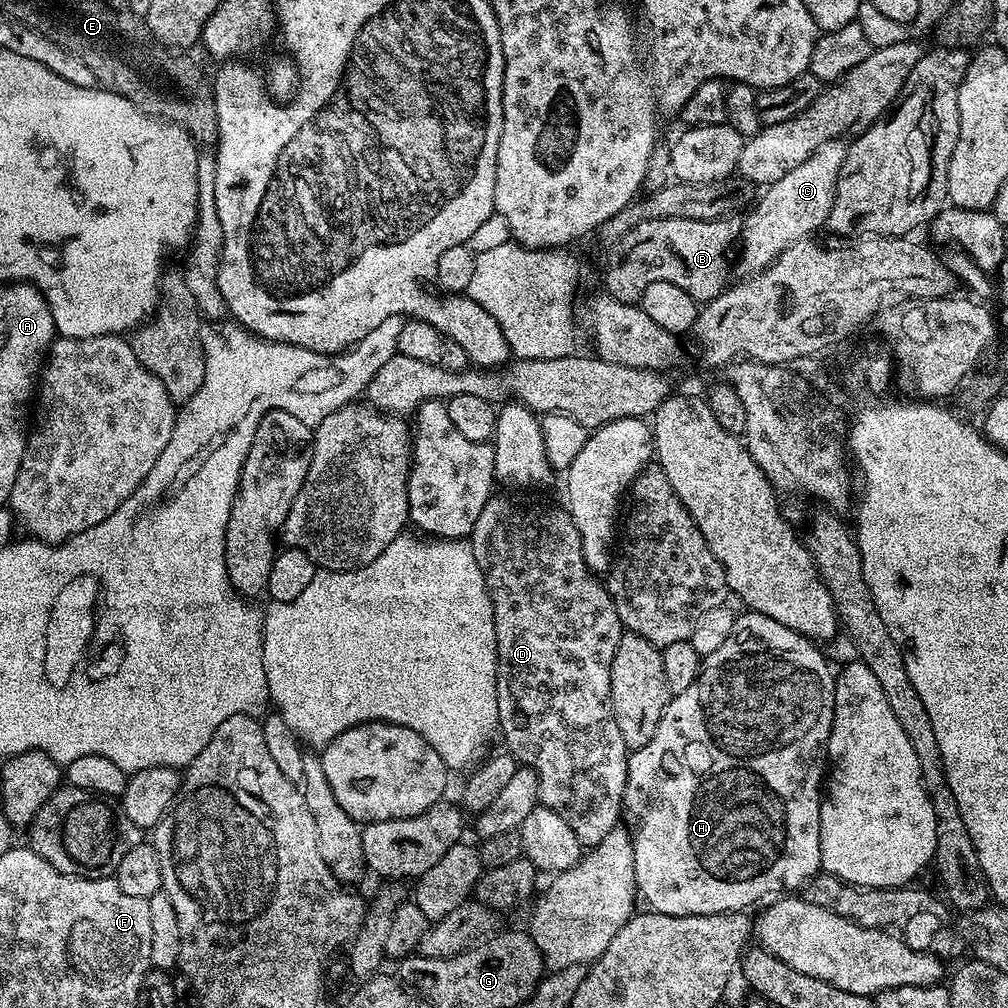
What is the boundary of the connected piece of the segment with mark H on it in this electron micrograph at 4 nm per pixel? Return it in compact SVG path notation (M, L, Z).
M751 610L743 614L737 615L734 630L730 638L722 642L722 647L714 650L714 654L703 657L700 673L698 678L694 678L694 683L687 690L682 690L682 694L669 699L658 722L658 730L654 730L654 738L650 738L646 746L635 749L628 758L623 811L627 819L629 816L636 820L632 837L636 890L643 903L645 900L648 903L645 905L654 912L671 916L743 912L751 909L751 904L756 904L759 900L767 901L777 894L792 894L803 889L821 871L820 802L822 785L826 780L828 739L834 718L834 668L826 656L824 661L823 654L816 649L819 647L807 636L790 630L790 626L782 626L782 622L774 622L774 618L766 618L766 614Z

